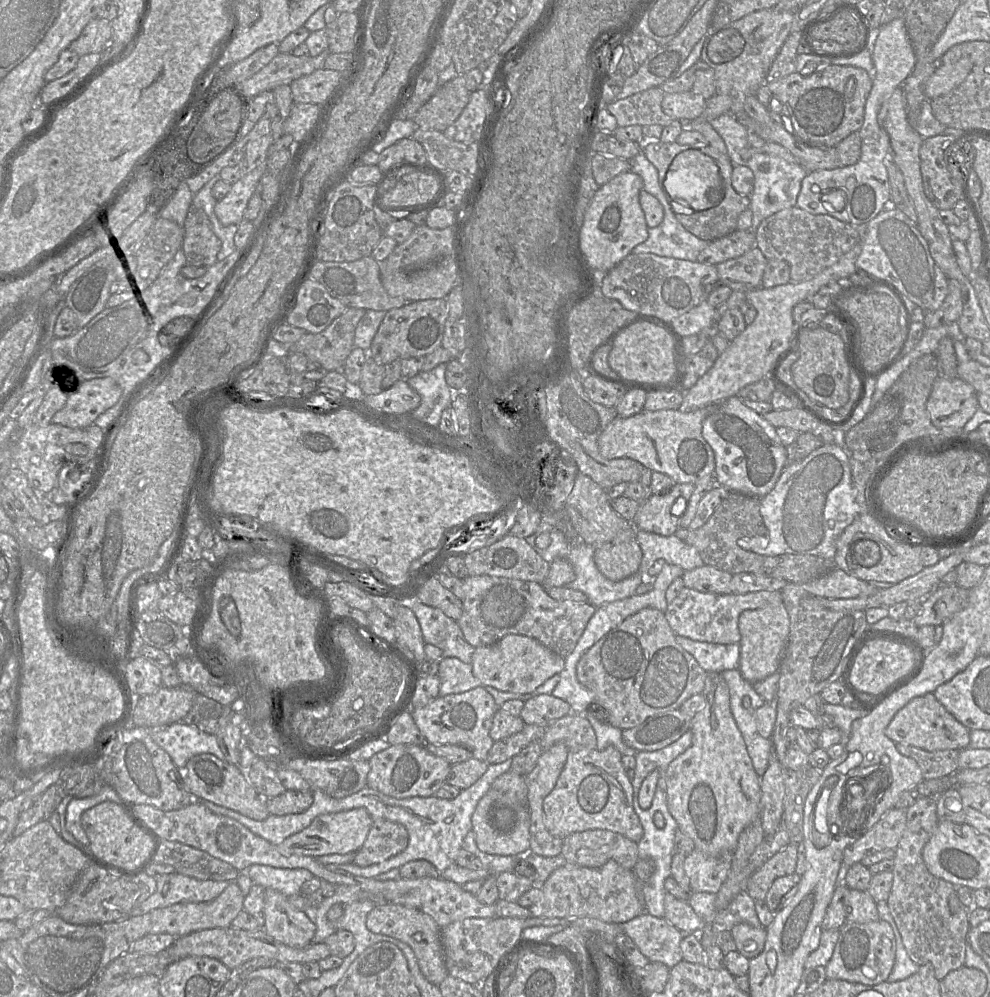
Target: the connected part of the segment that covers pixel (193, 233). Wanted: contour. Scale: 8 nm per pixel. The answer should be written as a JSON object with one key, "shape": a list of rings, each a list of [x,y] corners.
{"shape":[[[191,206],[184,225],[182,250],[188,264],[210,267],[218,259],[222,242],[212,230],[203,210]]]}

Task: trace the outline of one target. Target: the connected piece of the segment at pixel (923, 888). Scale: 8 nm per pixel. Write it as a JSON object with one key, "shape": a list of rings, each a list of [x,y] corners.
{"shape":[[[936,797],[922,798],[906,809],[906,828],[895,849],[893,883],[887,903],[909,957],[920,966],[932,965],[937,980],[941,981],[949,972],[965,966],[967,935],[971,926],[968,908],[962,907],[957,913],[950,911],[948,901],[950,896],[956,892],[956,887],[952,883],[932,875],[922,857],[923,848],[938,824],[936,811]]]}

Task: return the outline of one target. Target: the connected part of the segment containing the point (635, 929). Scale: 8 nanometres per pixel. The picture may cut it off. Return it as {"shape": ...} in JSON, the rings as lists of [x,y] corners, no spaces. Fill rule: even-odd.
{"shape":[[[643,912],[630,921],[616,924],[622,924],[622,931],[634,941],[641,953],[647,957],[650,962],[662,962],[669,968],[673,968],[683,960],[680,948],[682,933],[664,917],[657,918],[647,912]]]}

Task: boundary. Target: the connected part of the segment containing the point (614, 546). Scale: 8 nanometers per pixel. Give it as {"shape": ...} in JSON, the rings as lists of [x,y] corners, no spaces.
{"shape":[[[635,537],[594,547],[596,566],[611,581],[621,581],[635,574],[640,567],[642,550]]]}

